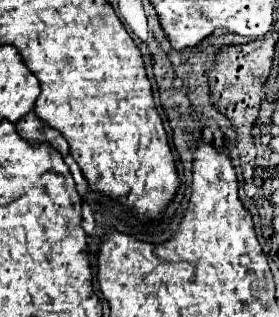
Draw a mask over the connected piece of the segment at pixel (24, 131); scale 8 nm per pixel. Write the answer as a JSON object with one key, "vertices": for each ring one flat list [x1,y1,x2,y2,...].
{"vertices":[[33,111,27,113,27,115,15,125,15,129,19,131,19,135,21,135,25,141,29,141,29,143,33,143,33,145,47,143,47,145,51,145,55,151,59,151,63,157,69,153,69,145,67,145,65,137,59,135,59,131,47,127,41,119,37,119]]}

